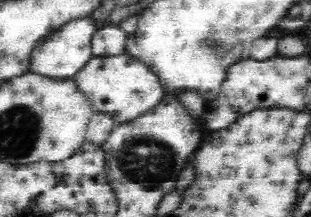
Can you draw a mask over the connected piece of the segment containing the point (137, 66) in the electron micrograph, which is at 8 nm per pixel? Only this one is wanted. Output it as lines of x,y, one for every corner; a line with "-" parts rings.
126,53
113,57
93,57
73,79
95,112
111,114
115,127
141,117
164,96
155,74

